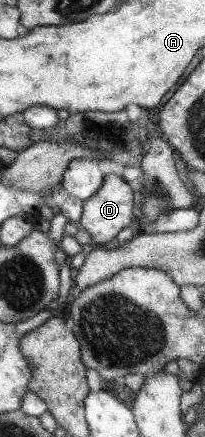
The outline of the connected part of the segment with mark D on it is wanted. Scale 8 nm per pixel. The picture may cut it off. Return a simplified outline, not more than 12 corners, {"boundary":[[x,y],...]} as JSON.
{"boundary":[[107,173],[82,202],[79,228],[92,243],[131,223],[133,191]]}

